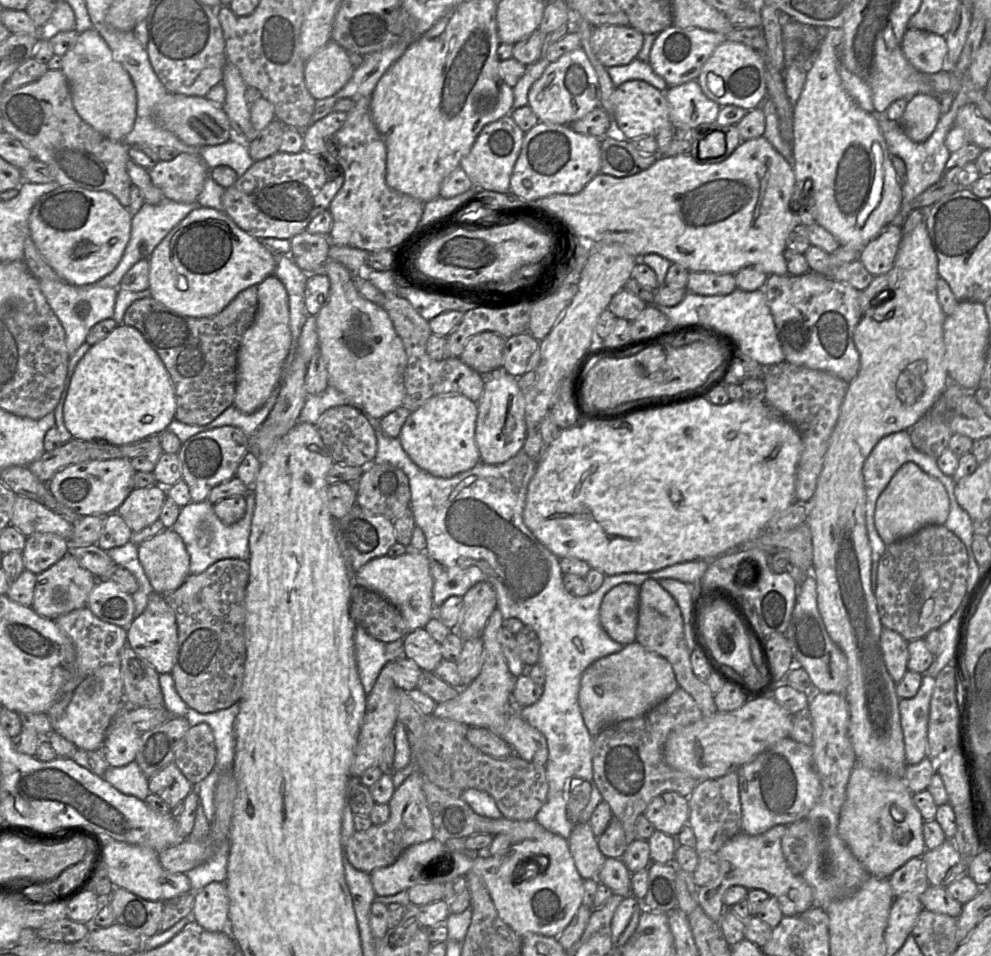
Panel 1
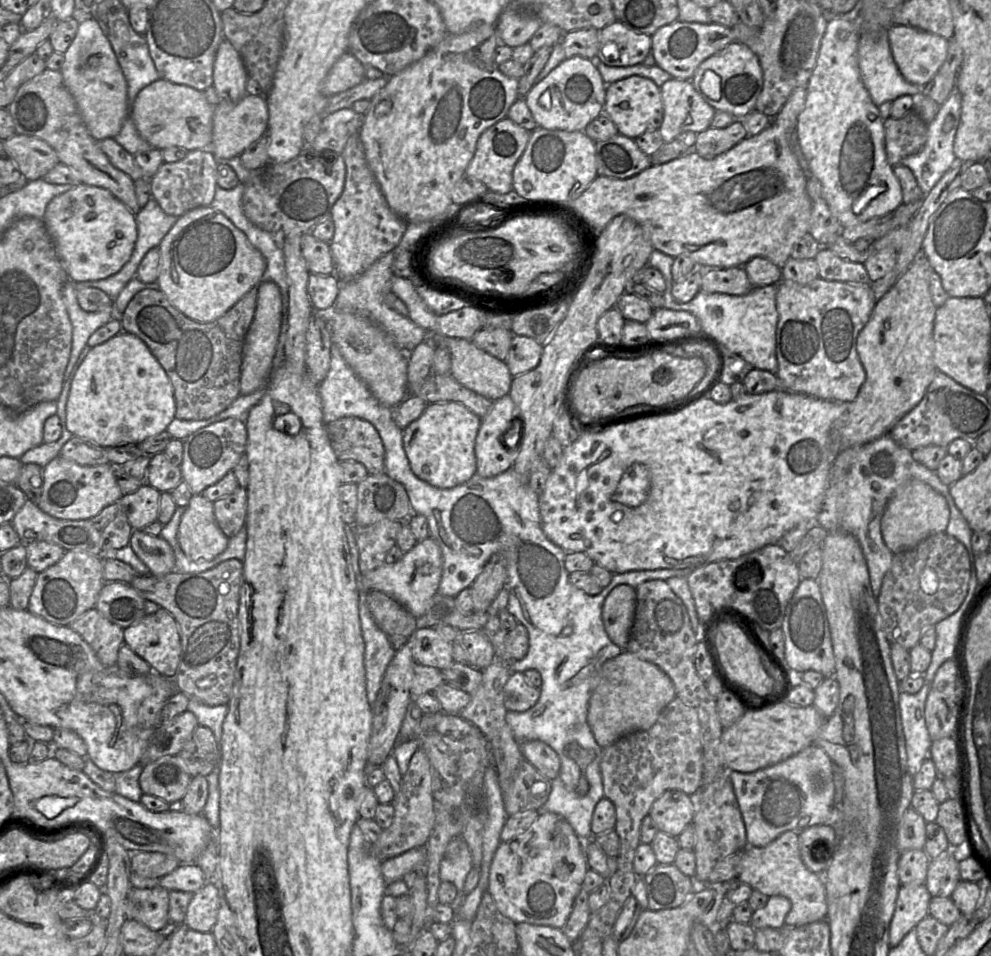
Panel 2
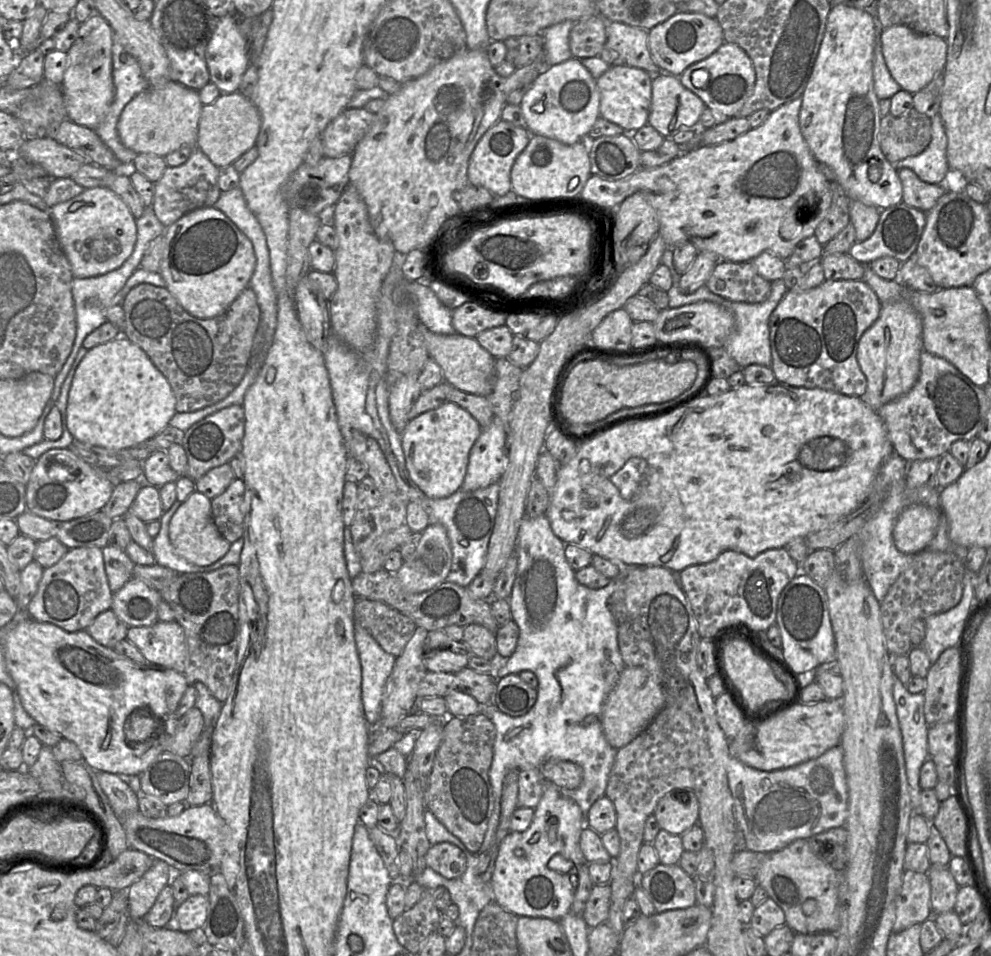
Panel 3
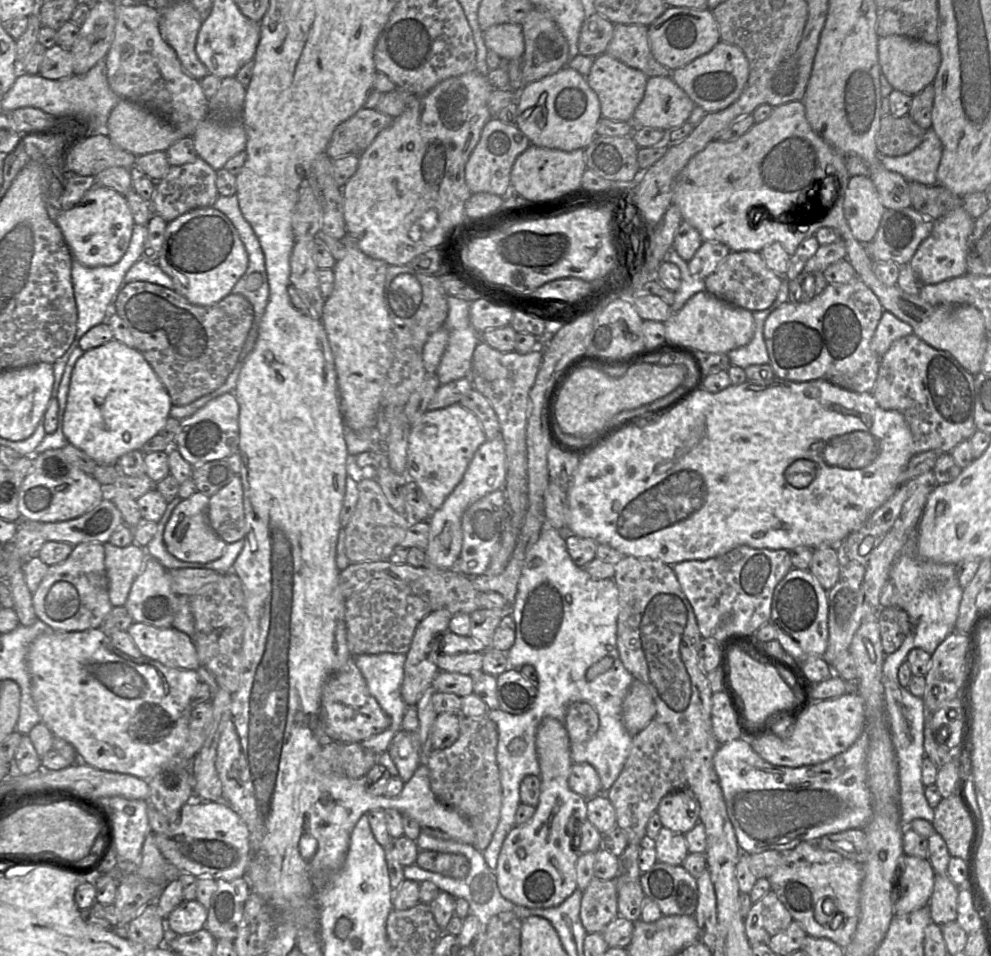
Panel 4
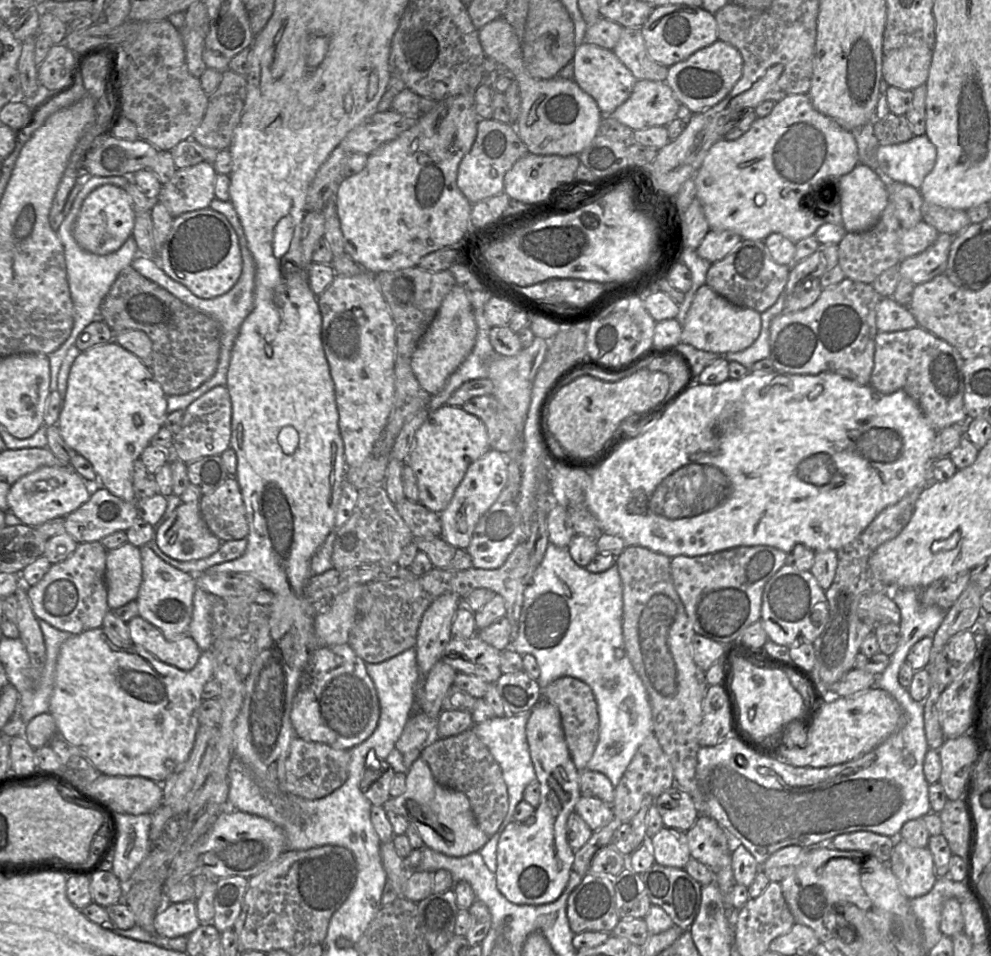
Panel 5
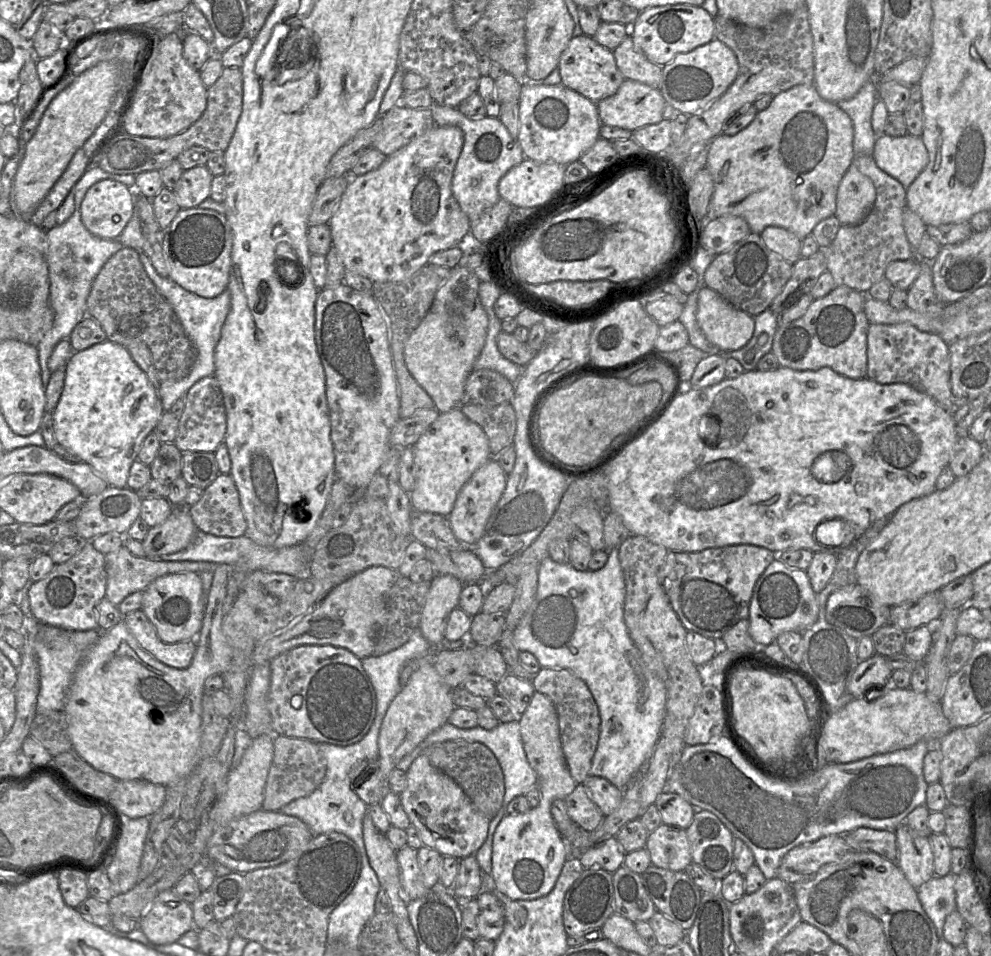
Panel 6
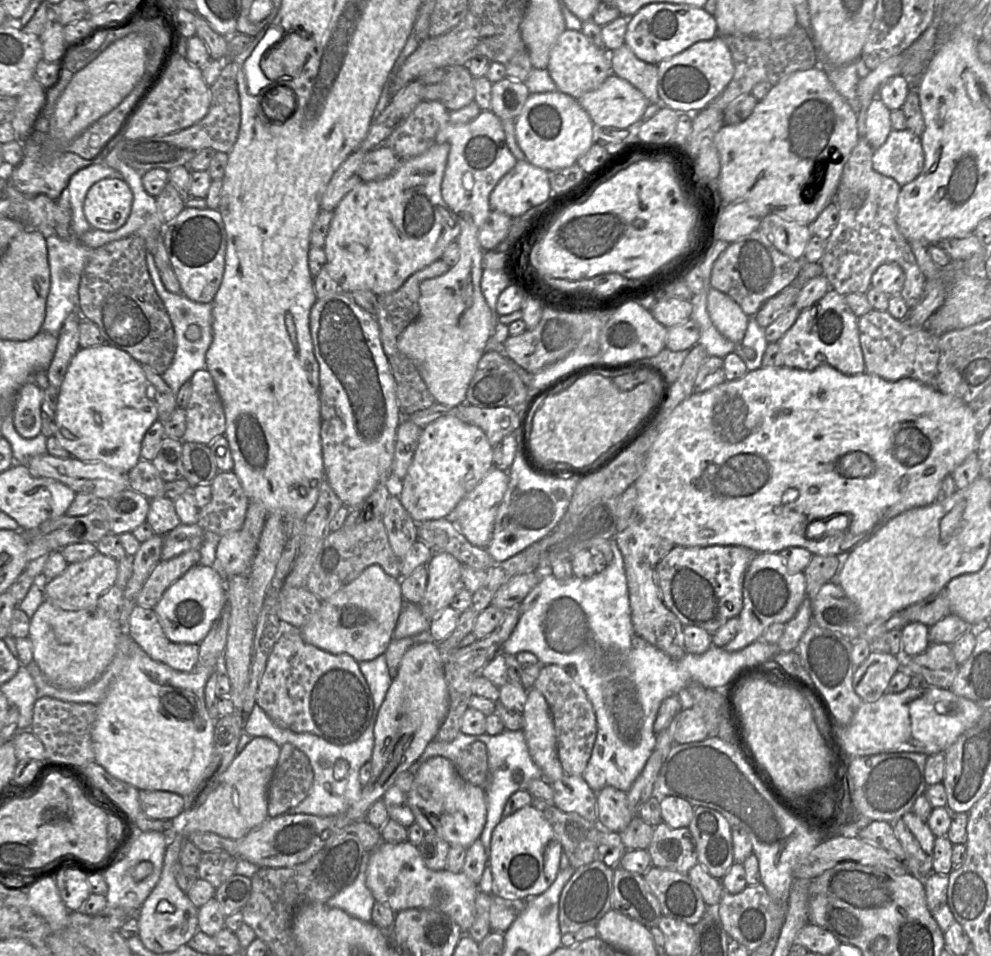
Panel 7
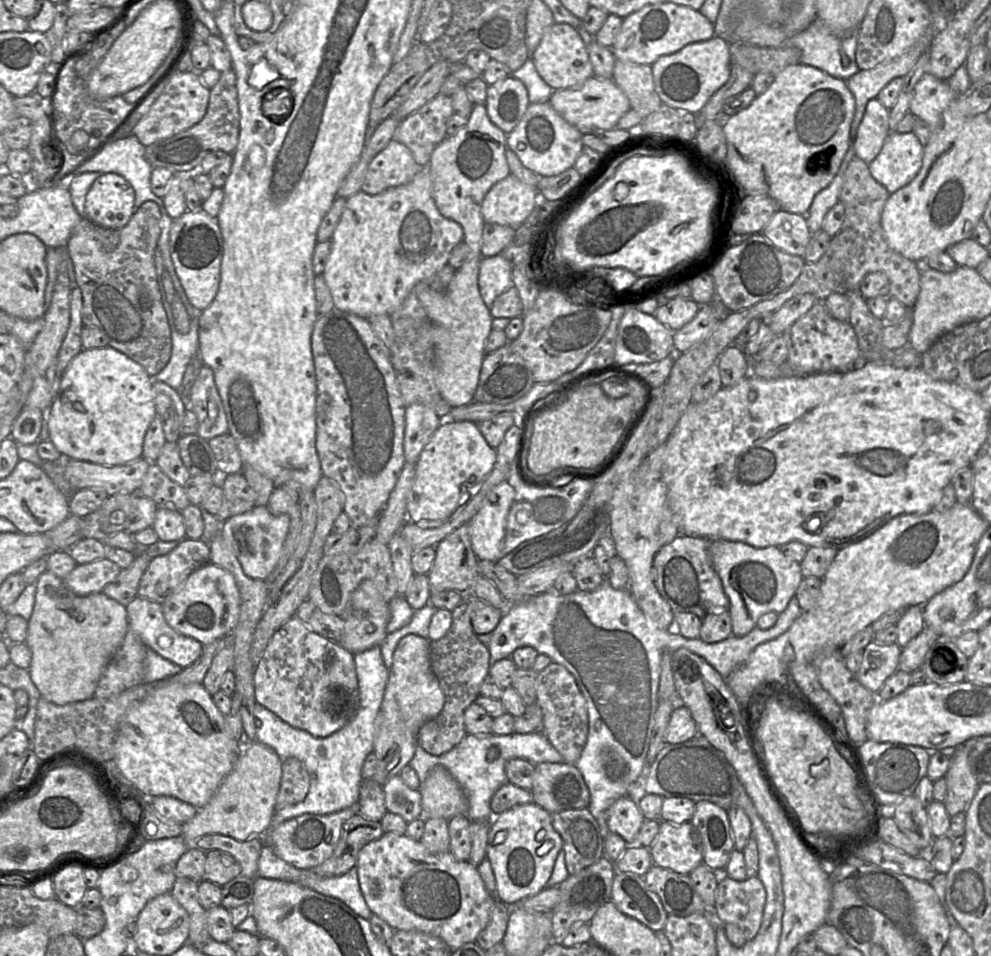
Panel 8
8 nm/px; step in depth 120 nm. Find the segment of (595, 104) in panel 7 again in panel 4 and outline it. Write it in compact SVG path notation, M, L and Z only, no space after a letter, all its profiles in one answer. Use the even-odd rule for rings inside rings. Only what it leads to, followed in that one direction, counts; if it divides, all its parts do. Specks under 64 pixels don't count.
M649 77L632 123L638 127L670 131L686 123L695 106L672 78Z

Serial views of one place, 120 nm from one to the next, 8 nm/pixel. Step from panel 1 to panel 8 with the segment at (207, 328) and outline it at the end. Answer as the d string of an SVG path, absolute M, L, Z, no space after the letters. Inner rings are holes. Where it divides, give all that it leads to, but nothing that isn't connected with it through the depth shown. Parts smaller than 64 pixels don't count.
M146 201L121 229L106 228L82 217L66 246L73 262L76 285L82 291L83 326L94 326L102 330L109 338L110 347L140 364L153 379L165 368L172 355L171 329L162 303L154 263L160 235L160 208L154 201Z

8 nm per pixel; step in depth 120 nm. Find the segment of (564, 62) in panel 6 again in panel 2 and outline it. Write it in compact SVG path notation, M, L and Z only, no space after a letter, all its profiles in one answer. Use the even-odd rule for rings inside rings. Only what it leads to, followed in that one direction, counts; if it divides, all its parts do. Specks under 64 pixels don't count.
M639 75L607 84L603 113L614 122L619 134L632 139L645 132L658 130L663 116L660 89L652 80Z

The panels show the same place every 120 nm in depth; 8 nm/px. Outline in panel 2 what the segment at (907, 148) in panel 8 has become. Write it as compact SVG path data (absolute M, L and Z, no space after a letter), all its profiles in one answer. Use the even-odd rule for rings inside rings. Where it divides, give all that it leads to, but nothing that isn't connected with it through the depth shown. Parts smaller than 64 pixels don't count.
M954 88L948 99L940 106L935 118L928 124L927 139L923 149L901 159L900 164L908 167L915 176L924 195L936 185L945 172L954 164L956 156L953 150L954 138L961 114L961 95Z

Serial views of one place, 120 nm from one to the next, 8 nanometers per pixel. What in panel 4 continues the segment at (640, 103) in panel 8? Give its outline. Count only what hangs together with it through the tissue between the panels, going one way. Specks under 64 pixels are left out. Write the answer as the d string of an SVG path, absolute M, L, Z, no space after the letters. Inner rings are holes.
M615 25L614 34L606 54L627 66L640 70L647 77L670 77L668 68L652 55L648 27L644 25Z

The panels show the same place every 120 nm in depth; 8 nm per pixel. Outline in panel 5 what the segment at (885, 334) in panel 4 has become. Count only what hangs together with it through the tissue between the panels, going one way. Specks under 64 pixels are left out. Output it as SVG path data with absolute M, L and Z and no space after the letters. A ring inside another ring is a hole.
M892 297L882 298L876 308L876 327L879 332L907 330L918 326L908 306L898 304Z

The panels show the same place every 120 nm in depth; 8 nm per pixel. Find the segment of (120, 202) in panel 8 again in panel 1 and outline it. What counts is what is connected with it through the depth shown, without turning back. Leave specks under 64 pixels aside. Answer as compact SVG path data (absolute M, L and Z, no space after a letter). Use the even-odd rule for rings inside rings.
M62 185L42 195L29 219L30 236L49 265L69 283L94 284L120 262L131 235L132 213L107 191Z

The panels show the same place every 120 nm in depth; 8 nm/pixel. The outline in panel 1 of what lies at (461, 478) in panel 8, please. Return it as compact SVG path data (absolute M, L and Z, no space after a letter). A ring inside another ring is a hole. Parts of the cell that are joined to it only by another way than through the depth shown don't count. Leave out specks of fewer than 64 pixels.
M461 394L436 395L410 412L398 439L419 468L433 476L450 478L473 468L480 461L475 442L477 414L477 403Z

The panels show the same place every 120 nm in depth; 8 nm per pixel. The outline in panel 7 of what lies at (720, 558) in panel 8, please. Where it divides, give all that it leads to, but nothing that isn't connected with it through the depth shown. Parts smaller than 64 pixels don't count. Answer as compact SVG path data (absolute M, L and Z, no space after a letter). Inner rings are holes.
M758 553L747 568L743 579L743 608L738 618L740 629L733 640L725 647L727 652L737 652L757 641L773 623L786 624L796 614L806 598L806 581L804 572L792 572L779 553Z

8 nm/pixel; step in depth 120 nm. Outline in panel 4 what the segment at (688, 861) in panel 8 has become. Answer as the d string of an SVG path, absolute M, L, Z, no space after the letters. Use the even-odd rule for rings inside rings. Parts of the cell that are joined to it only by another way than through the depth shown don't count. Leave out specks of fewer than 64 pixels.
M661 827L657 837L653 841L657 862L670 865L681 865L689 853L685 834L677 833Z

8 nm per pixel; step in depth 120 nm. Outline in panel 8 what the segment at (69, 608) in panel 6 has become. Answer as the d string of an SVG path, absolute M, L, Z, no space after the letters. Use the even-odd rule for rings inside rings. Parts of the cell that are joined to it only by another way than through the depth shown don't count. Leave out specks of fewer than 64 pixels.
M106 558L96 559L93 562L77 564L62 580L77 596L87 596L101 592L117 577L120 570L117 564Z

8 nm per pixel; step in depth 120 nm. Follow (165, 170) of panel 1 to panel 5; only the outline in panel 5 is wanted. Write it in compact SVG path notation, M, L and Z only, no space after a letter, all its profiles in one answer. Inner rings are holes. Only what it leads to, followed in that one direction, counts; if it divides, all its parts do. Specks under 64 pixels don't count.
M207 161L176 169L173 177L166 184L162 185L156 200L159 200L174 218L185 212L209 208L211 201L215 198L214 186L216 175L217 173L213 165Z

